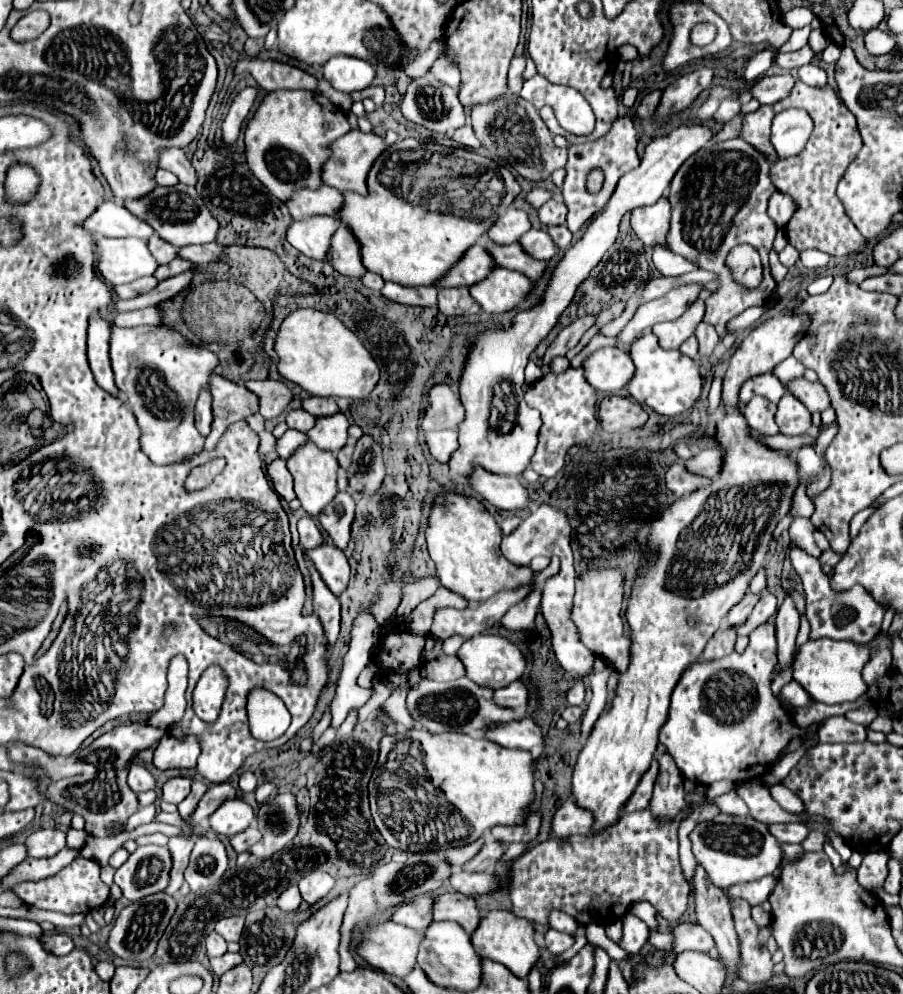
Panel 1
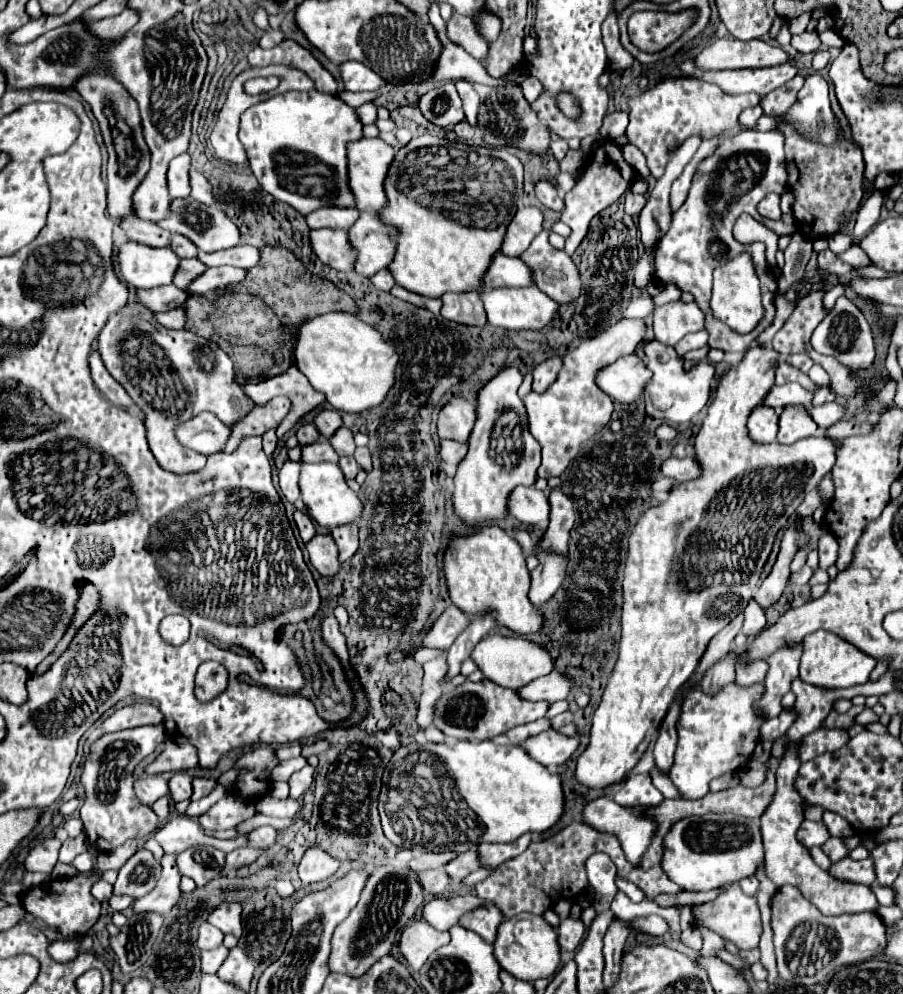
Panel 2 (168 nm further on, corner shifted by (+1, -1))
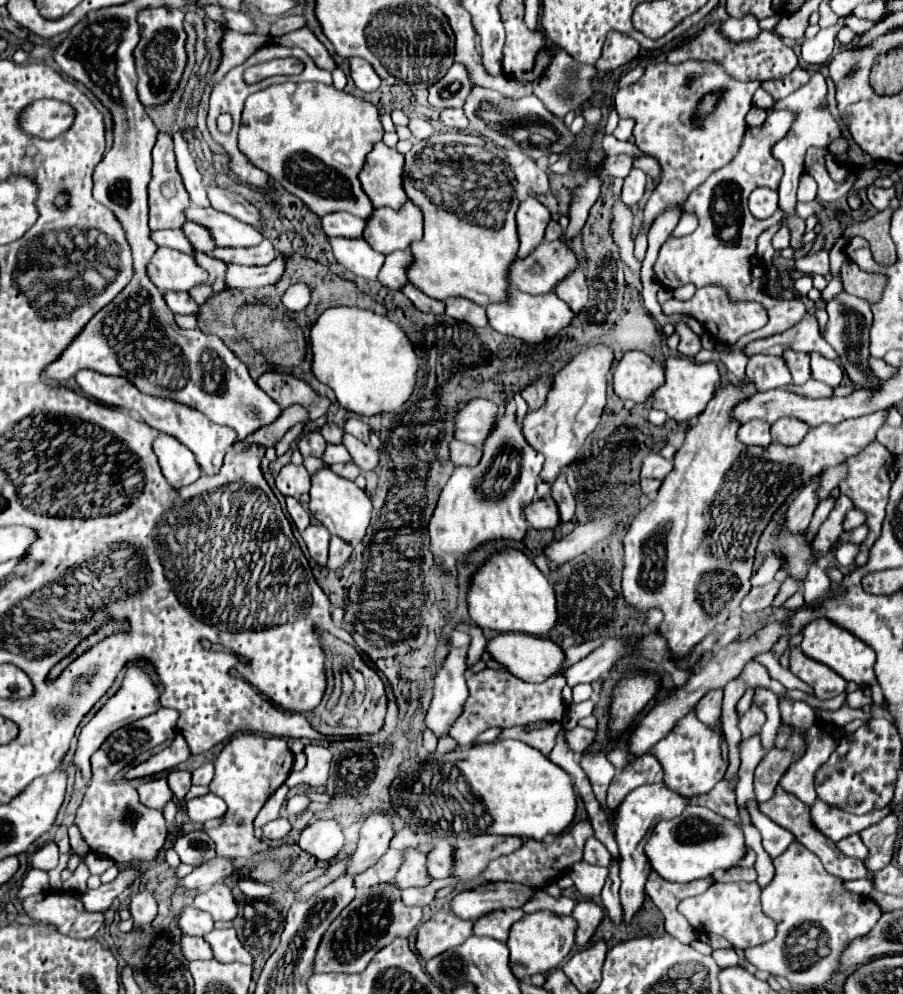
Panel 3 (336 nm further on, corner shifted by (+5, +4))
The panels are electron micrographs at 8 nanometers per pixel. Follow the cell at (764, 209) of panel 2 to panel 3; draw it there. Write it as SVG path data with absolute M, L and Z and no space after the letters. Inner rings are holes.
M755 188L749 196L749 210L755 218L769 218L777 210L777 192L769 188Z

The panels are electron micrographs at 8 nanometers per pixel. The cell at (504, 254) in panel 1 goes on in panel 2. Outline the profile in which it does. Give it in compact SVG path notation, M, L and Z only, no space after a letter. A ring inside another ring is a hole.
M549 231L539 233L521 259L535 267L535 285L557 303L567 305L579 297L579 269L565 251L551 247Z

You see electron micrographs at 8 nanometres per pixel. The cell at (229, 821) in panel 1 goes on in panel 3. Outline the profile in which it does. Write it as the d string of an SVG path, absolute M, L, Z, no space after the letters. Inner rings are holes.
M205 794L201 798L193 798L187 802L189 818L199 824L213 820L213 818L223 818L225 810L227 810L227 804L215 794Z

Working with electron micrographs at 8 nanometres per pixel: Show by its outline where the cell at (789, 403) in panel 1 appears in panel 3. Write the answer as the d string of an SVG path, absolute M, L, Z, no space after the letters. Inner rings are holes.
M779 418L779 422L775 422L771 426L773 440L783 446L799 444L807 432L809 432L809 426L805 422L795 420L795 418Z

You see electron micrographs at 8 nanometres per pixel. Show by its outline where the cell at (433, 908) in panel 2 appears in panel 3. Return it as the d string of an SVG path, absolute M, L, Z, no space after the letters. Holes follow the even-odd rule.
M487 882L483 886L475 886L471 890L459 892L451 900L451 912L459 914L459 918L477 920L483 914L501 908L521 908L535 890L513 884L513 882Z

